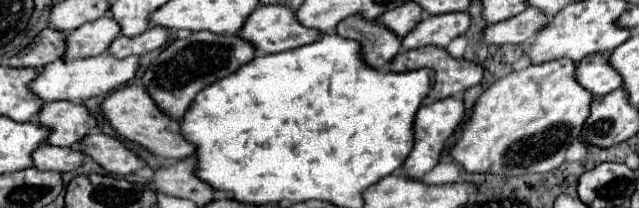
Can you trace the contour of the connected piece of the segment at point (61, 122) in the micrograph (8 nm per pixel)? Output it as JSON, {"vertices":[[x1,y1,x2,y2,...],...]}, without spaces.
{"vertices":[[46,102,42,104,36,122,50,130,46,144,52,146,72,146,86,132,96,128,96,120,82,104,70,102]]}

